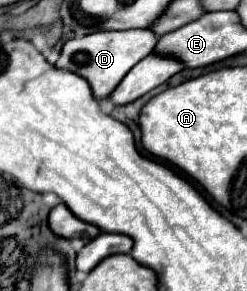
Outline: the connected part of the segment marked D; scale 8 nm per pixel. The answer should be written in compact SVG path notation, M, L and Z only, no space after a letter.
M150 29L96 31L96 33L90 33L84 37L72 37L62 45L60 59L56 61L56 67L84 77L92 89L92 95L96 99L104 99L114 91L114 87L118 87L122 77L138 61L142 61L142 57L152 53L156 41L158 41L158 35L154 35L154 31L150 31Z

